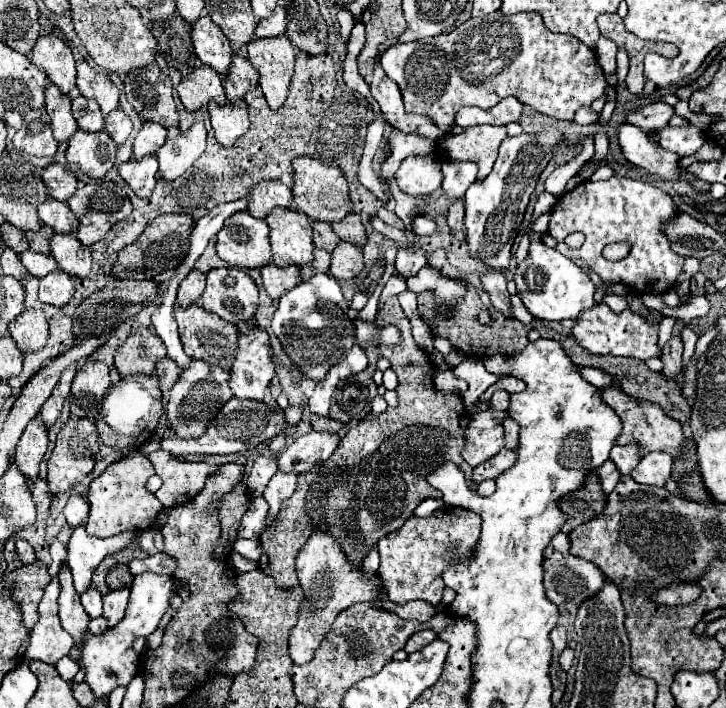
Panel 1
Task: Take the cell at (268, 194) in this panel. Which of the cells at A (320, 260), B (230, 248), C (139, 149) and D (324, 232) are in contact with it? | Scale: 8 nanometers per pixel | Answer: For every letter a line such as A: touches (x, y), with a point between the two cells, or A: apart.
A: apart
B: touches (254, 216)
C: apart
D: apart

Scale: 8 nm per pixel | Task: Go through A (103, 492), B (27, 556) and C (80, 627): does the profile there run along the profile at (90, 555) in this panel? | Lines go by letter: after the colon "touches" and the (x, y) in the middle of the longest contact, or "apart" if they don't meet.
A: touches (107, 536)
B: apart
C: touches (72, 578)

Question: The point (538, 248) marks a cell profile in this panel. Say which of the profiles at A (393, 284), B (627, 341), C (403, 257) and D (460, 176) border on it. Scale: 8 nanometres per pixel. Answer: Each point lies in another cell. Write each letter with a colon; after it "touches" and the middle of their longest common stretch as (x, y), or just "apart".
A: apart
B: touches (585, 310)
C: apart
D: apart

